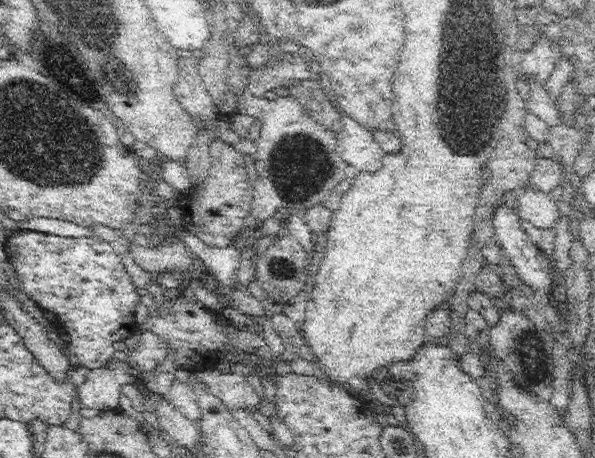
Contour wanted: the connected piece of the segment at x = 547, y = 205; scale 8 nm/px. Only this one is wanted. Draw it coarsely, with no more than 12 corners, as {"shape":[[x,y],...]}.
{"shape":[[548,194],[518,196],[521,221],[551,229],[563,217]]}

